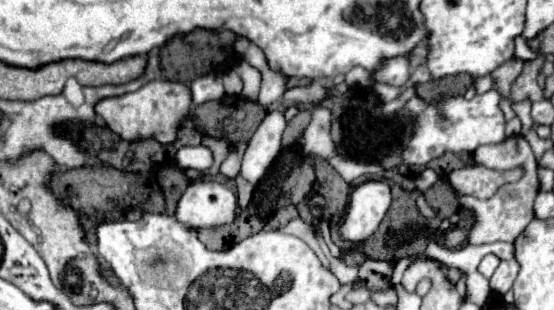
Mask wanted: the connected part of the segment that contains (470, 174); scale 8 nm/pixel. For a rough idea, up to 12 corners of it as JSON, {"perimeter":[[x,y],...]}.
{"perimeter":[[480,164],[452,170],[456,192],[490,198],[502,184],[518,180],[518,170],[496,172]]}

